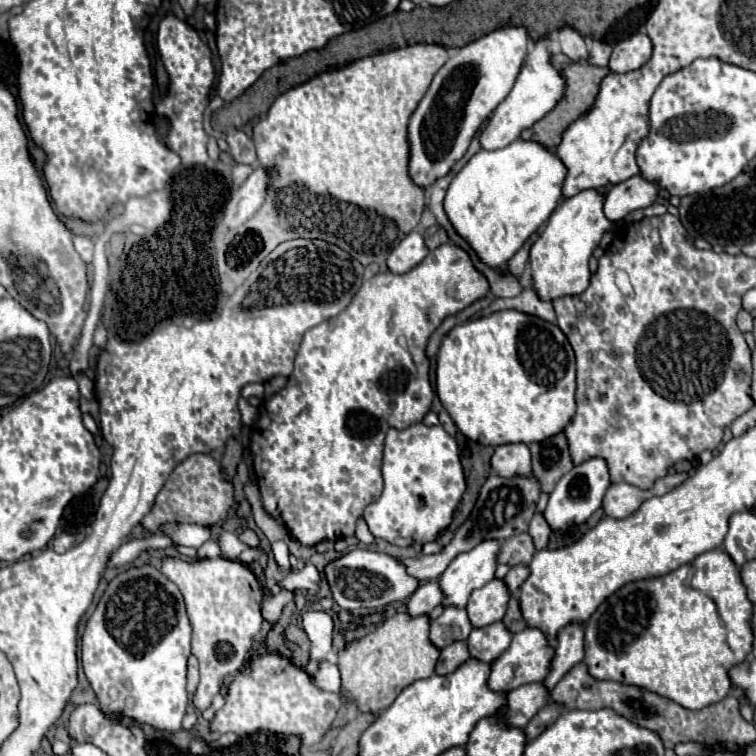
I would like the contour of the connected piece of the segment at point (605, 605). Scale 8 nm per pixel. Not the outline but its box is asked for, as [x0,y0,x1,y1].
[586,548,754,710]

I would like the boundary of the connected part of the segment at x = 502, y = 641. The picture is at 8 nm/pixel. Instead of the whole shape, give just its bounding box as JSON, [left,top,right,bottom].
[468,622,512,662]

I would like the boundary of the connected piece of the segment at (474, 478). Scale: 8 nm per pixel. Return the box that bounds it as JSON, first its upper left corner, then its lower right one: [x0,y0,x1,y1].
[456,434,494,522]

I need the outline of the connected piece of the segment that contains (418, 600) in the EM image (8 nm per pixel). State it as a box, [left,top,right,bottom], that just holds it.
[408,582,444,616]

